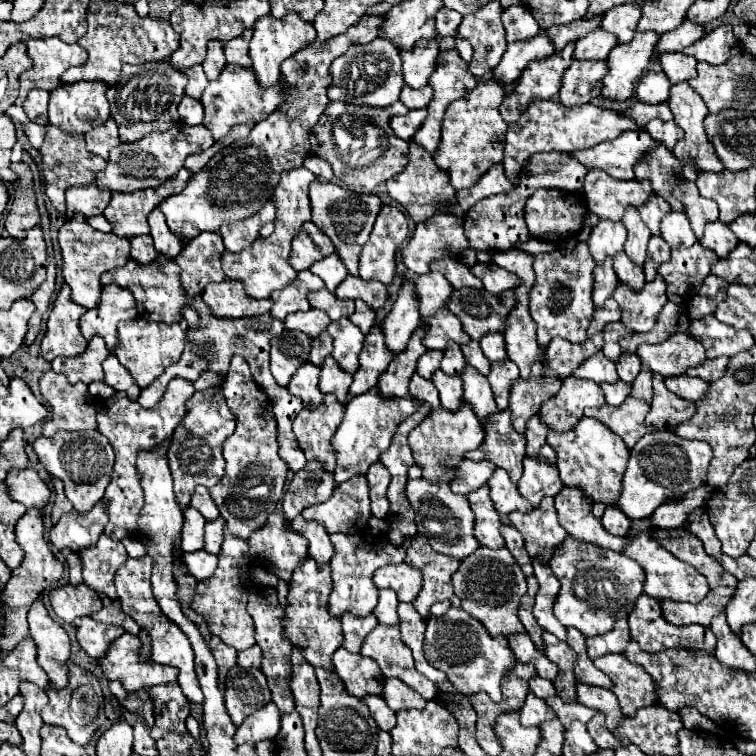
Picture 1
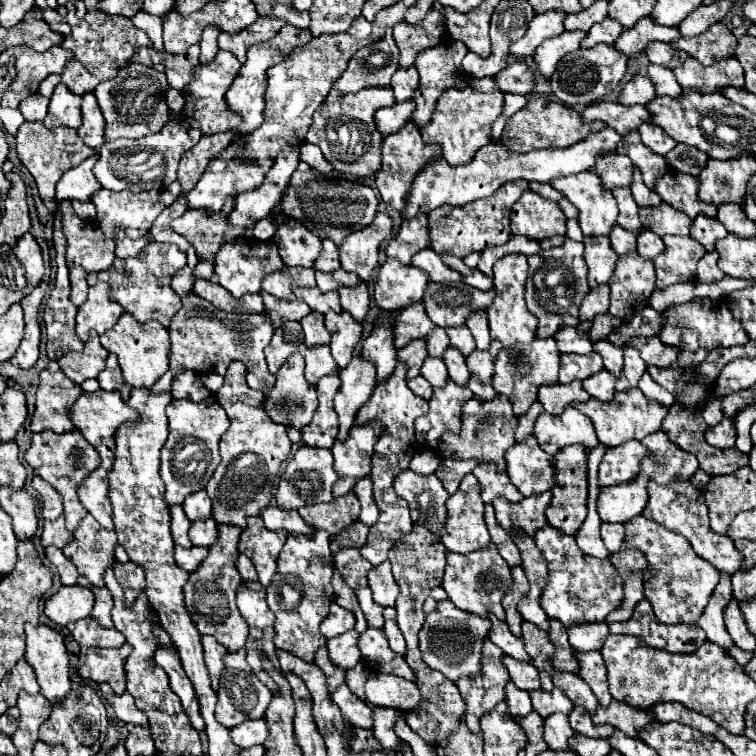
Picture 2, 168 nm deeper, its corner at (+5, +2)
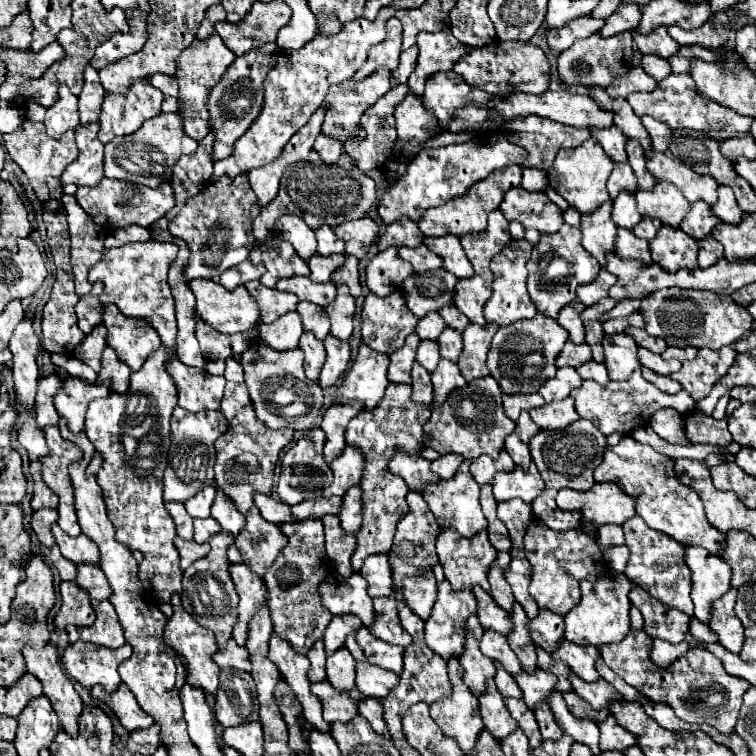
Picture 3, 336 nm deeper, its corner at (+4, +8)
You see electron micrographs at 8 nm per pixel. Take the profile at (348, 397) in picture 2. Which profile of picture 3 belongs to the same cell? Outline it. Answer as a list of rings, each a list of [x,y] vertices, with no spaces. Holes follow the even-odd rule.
[[[350,401],[344,405],[330,405],[324,413],[320,429],[326,433],[326,445],[324,445],[324,461],[332,463],[336,457],[342,455],[346,443],[344,443],[344,429],[346,423],[356,417],[356,413],[362,411],[362,405],[358,401]]]

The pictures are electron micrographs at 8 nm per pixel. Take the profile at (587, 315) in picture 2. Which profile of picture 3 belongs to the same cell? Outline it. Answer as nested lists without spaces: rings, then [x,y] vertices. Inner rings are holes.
[[[602,269],[592,283],[580,285],[580,289],[576,289],[576,295],[582,299],[584,305],[592,305],[592,303],[608,297],[608,289],[614,283],[616,283],[616,277],[612,277],[612,273],[608,273],[606,269]]]

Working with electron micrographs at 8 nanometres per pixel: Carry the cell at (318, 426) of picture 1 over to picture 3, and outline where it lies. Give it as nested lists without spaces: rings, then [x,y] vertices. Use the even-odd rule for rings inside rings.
[[[328,335],[324,339],[324,347],[326,347],[326,363],[322,367],[318,383],[322,389],[328,389],[328,387],[336,385],[336,381],[340,379],[340,375],[348,367],[350,345],[348,345],[348,341],[340,341],[340,339]]]

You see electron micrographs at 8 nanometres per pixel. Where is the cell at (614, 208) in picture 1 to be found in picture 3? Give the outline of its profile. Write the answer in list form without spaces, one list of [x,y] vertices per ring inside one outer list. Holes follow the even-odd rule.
[[[610,125],[608,129],[596,129],[596,131],[592,131],[592,135],[596,137],[596,141],[600,141],[602,149],[608,153],[608,157],[612,161],[616,161],[616,163],[626,161],[626,151],[624,151],[626,137],[616,125]]]

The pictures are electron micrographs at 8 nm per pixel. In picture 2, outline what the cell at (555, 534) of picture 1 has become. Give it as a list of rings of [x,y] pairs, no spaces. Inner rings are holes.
[[[551,491],[543,495],[533,495],[531,499],[523,499],[521,503],[507,503],[505,499],[495,499],[495,515],[501,529],[505,529],[511,537],[515,533],[523,533],[533,537],[539,529],[547,525],[545,511],[551,505]]]

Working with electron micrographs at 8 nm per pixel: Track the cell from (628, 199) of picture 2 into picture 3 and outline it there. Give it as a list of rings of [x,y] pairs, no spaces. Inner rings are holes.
[[[614,163],[614,171],[608,179],[608,193],[612,199],[620,193],[620,189],[636,191],[636,177],[628,163]]]

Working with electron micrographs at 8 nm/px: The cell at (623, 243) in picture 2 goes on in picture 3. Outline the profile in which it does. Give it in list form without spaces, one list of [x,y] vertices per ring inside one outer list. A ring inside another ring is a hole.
[[[622,189],[622,191],[618,193],[618,197],[614,199],[612,219],[616,221],[618,227],[624,227],[624,229],[632,229],[632,227],[642,219],[642,215],[640,215],[638,209],[636,209],[634,191]]]

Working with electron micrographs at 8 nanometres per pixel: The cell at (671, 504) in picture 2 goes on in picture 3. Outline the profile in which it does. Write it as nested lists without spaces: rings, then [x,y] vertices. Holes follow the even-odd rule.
[[[628,435],[616,447],[606,447],[604,461],[594,471],[594,479],[614,481],[626,495],[636,497],[636,513],[646,521],[648,527],[670,535],[682,545],[698,545],[710,553],[720,553],[720,541],[724,541],[724,533],[708,525],[702,501],[696,491],[676,481],[674,461],[656,453],[650,445],[642,445]]]

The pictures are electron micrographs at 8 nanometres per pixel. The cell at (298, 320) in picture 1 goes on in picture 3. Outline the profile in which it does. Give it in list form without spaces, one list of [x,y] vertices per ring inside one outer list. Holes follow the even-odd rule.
[[[252,281],[244,287],[252,295],[252,299],[258,303],[262,323],[272,323],[280,315],[294,311],[298,305],[298,297],[294,293],[282,293],[278,289],[268,289],[268,287],[260,285],[260,281]]]

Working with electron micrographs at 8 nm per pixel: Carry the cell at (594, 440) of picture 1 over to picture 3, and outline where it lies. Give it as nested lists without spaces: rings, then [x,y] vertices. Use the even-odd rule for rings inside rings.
[[[572,397],[530,409],[528,413],[540,429],[564,429],[564,425],[570,425],[572,421],[580,419],[576,409],[574,409]]]

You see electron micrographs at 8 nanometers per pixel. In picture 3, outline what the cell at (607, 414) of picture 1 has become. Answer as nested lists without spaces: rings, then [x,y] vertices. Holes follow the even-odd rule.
[[[636,369],[636,373],[632,373],[632,377],[626,381],[608,381],[606,385],[598,385],[596,381],[582,381],[582,385],[578,389],[574,389],[570,395],[574,397],[576,413],[584,419],[596,417],[600,421],[598,429],[604,435],[610,435],[614,431],[632,433],[634,429],[646,425],[650,421],[652,413],[656,413],[656,409],[670,407],[670,409],[676,409],[680,413],[688,413],[688,411],[696,409],[696,401],[692,401],[692,397],[688,397],[686,391],[680,391],[676,395],[662,393],[652,383],[644,381],[640,369]]]

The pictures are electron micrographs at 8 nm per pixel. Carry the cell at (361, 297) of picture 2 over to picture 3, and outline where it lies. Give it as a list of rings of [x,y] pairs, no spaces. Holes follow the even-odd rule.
[[[346,255],[346,261],[342,267],[338,267],[334,273],[332,273],[332,281],[340,281],[344,285],[348,285],[352,297],[358,297],[360,295],[360,281],[358,281],[358,259],[352,257],[352,255]]]

